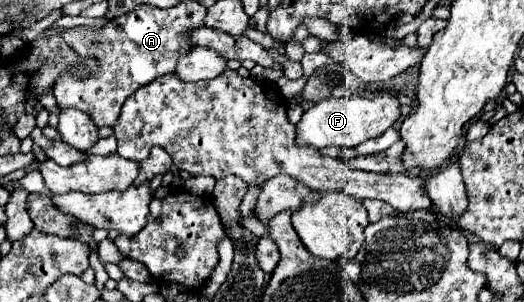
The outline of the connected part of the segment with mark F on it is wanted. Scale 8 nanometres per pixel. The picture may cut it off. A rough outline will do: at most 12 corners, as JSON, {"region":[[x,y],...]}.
{"region":[[325,99],[297,123],[299,147],[357,147],[399,119],[399,101]]}

